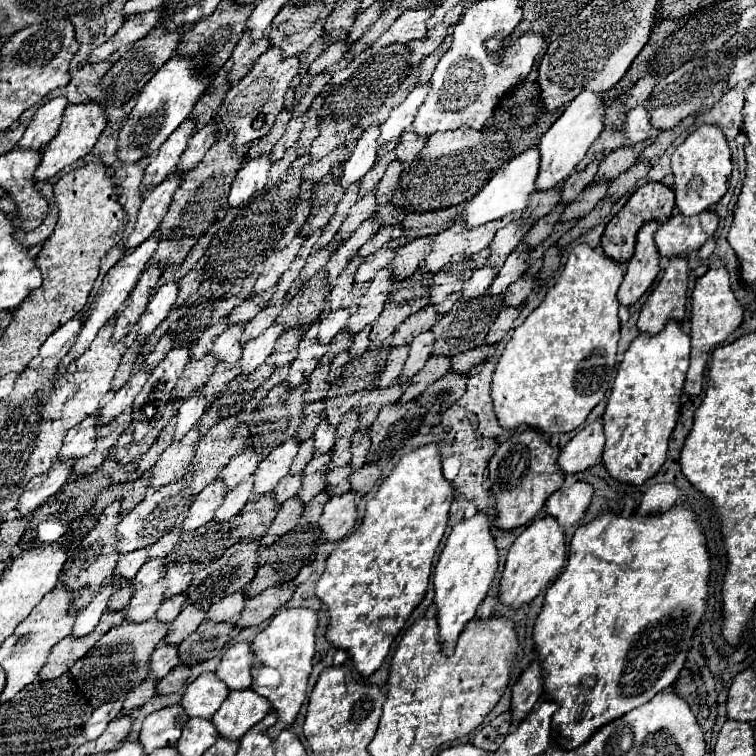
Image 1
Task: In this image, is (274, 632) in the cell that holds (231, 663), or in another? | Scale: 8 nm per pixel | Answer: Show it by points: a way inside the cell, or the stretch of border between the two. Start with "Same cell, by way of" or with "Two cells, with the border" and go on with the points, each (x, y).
Two cells, with the border (250, 687), (252, 683), (252, 668), (254, 667), (254, 662), (256, 659), (255, 652), (252, 650), (251, 647), (251, 643)

